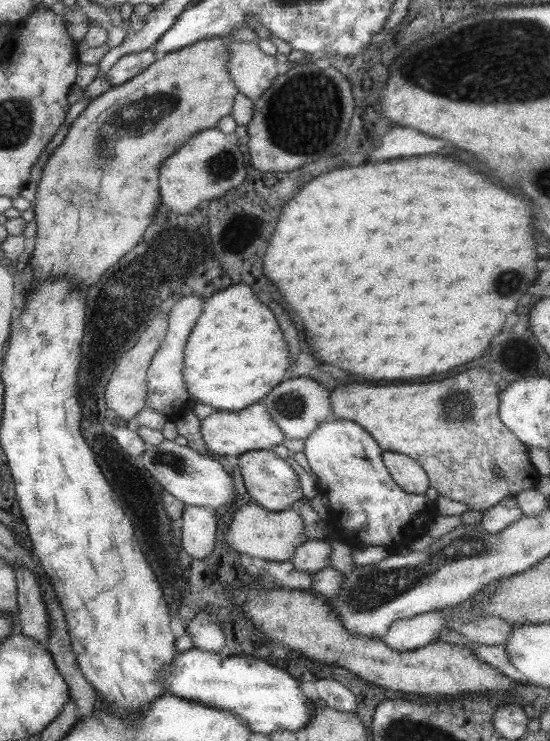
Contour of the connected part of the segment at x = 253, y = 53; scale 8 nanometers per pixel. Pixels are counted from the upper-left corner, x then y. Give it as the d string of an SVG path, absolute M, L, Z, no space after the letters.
M224 37L228 44L228 72L237 87L239 94L256 102L270 88L276 72L276 58L266 55L260 50L256 41L232 41L232 37Z

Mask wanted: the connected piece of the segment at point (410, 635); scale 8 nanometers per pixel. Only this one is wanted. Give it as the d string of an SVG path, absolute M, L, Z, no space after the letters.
M430 611L396 621L380 640L392 650L404 652L432 643L446 630L444 615L440 611Z

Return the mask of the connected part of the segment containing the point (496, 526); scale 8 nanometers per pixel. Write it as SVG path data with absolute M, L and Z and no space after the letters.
M508 496L492 508L483 511L481 523L488 533L498 534L504 528L508 528L512 522L518 522L522 516L523 512L518 506L517 496Z

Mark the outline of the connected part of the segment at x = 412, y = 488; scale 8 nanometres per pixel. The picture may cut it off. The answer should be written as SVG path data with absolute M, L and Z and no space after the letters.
M383 451L382 460L402 490L414 495L431 493L428 475L418 461L392 451Z

